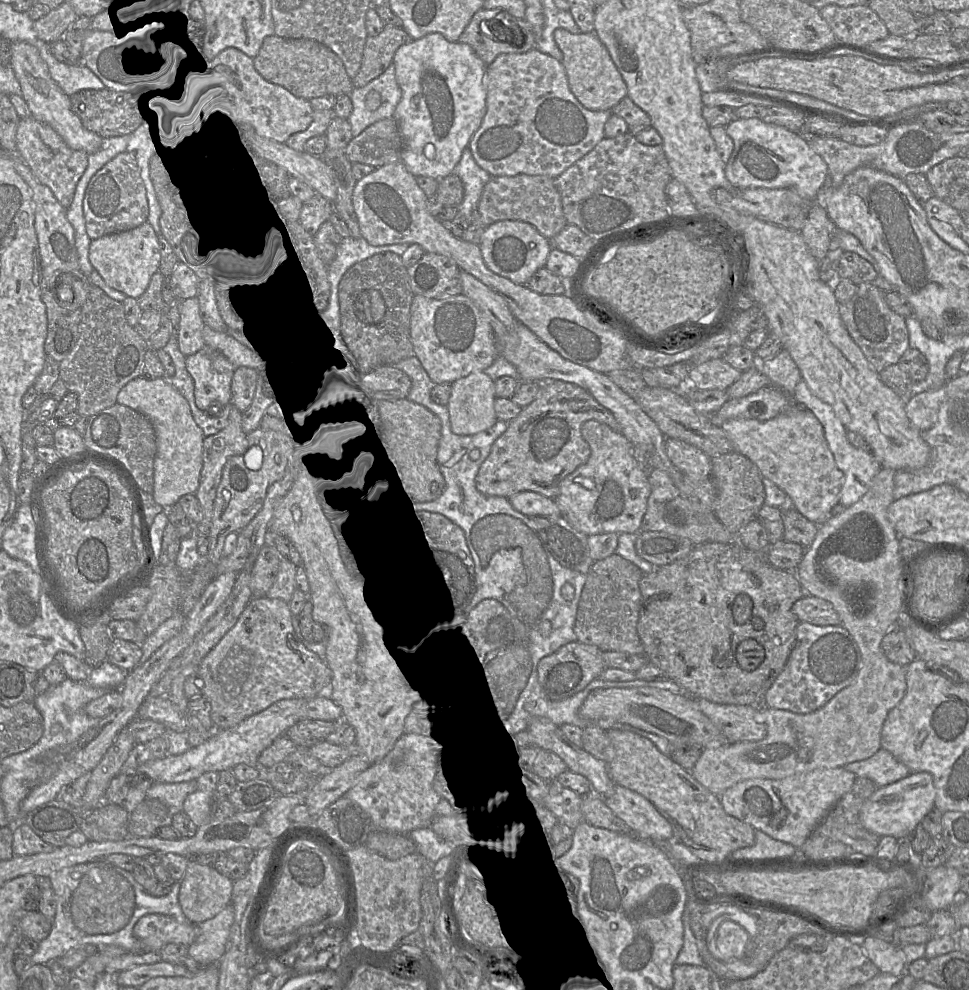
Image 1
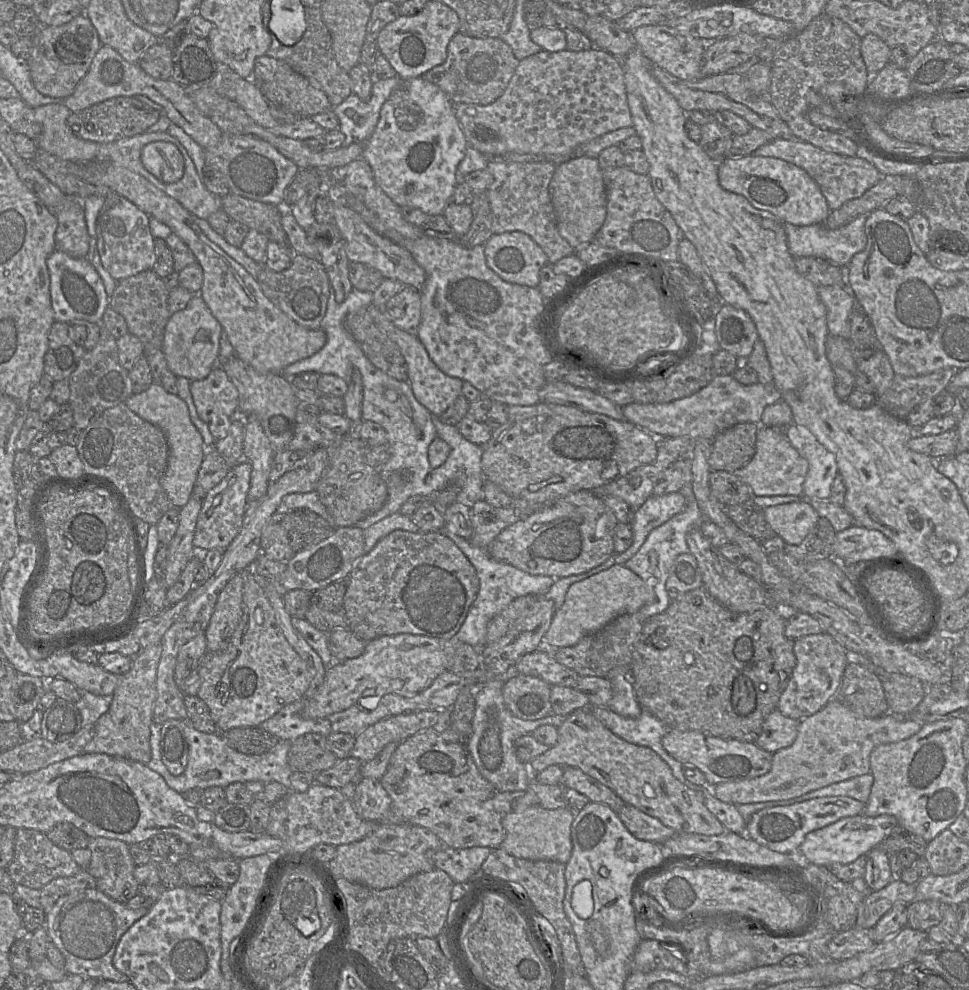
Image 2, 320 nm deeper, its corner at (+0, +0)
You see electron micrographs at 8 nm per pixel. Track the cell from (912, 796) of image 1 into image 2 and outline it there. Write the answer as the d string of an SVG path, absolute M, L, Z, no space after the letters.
M863 814L842 818L826 827L808 833L799 847L798 855L804 863L827 867L833 863L849 864L874 849L896 827L897 819L892 815L868 817Z

